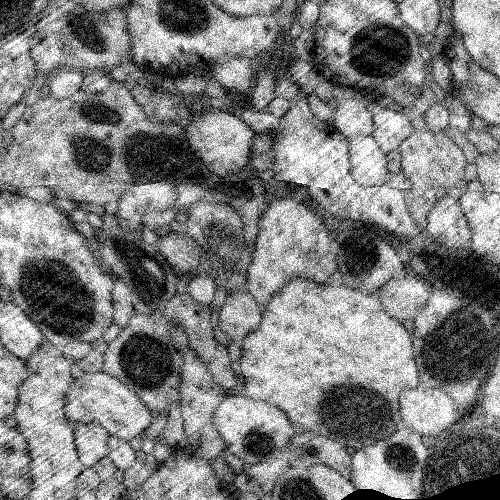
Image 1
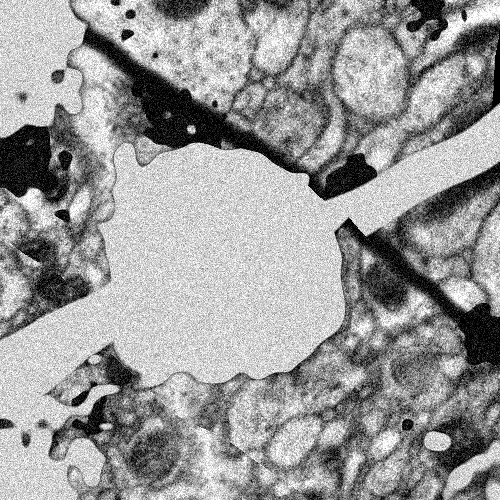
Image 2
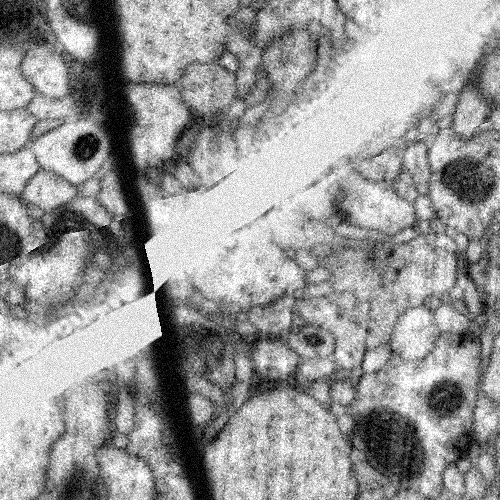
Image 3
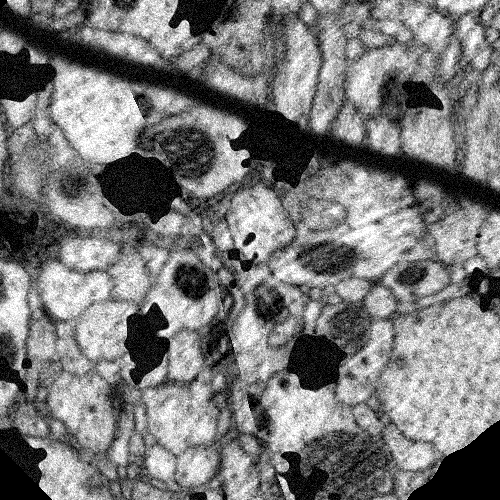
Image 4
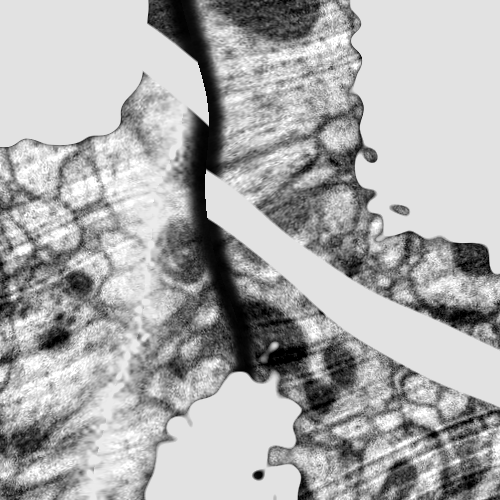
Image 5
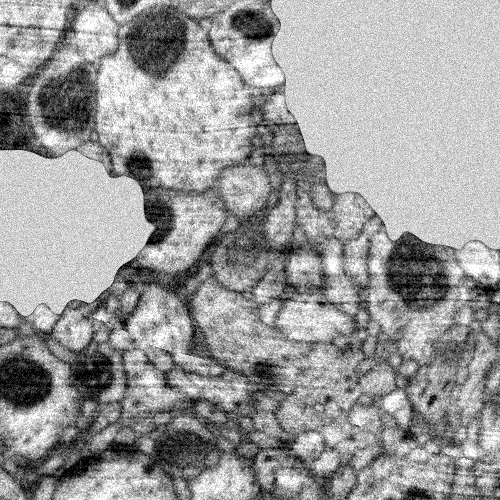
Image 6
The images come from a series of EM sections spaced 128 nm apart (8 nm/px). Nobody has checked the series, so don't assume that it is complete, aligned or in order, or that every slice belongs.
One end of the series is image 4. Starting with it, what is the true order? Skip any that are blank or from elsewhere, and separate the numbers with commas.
4, 2, 3, 6, 1, 5

